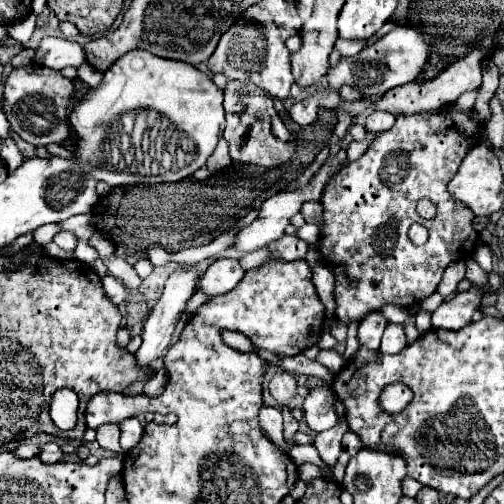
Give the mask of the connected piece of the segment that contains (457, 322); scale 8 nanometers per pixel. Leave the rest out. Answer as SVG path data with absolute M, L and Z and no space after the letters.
M470 288L464 294L454 294L450 300L442 302L438 310L432 312L432 328L440 330L458 330L470 324L474 310L480 308L480 296L484 292L480 288Z

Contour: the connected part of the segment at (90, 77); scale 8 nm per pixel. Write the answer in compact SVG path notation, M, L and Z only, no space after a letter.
M84 62L84 64L78 68L78 78L84 80L86 84L88 84L88 82L100 82L102 76L104 76L104 74L102 74L102 72L96 72L88 62Z

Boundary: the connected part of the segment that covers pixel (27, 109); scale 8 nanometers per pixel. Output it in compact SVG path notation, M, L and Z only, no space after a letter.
M30 64L16 68L4 82L4 114L12 130L32 146L64 144L72 138L68 128L68 106L74 94L74 82L64 78L58 70Z

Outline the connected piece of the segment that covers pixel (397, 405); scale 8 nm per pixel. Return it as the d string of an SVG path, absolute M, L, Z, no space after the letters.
M388 384L388 388L380 392L380 408L384 408L384 412L400 412L410 400L412 390L404 384Z

